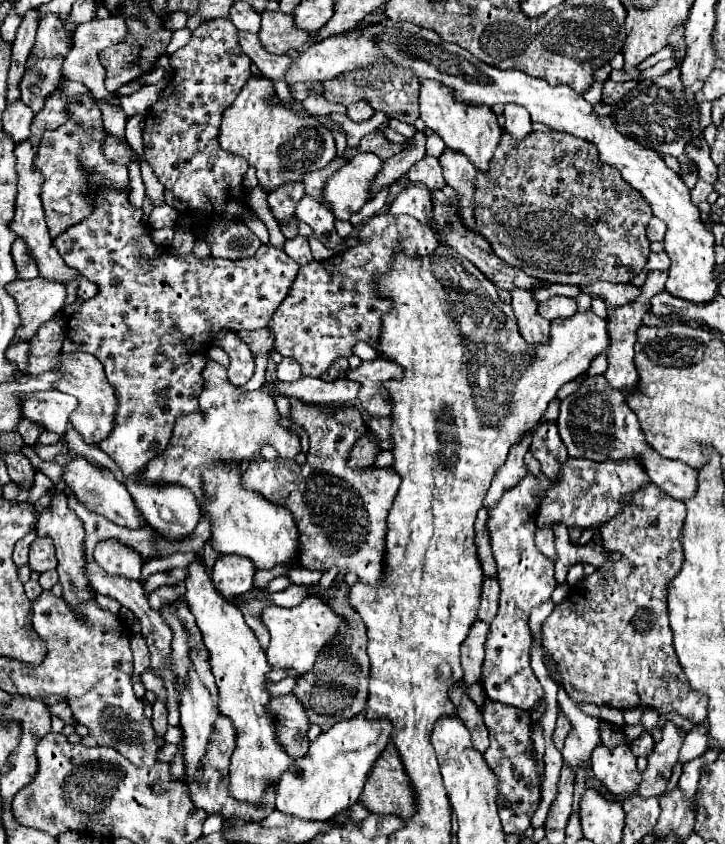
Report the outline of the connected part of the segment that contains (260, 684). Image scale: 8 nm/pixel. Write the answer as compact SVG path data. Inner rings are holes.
M200 561L188 567L184 585L188 607L196 617L196 625L200 627L204 645L210 653L210 665L218 687L218 711L220 715L226 715L236 729L236 749L230 759L230 793L238 801L260 807L262 793L268 785L278 781L278 777L292 765L292 759L274 739L274 717L266 711L270 695L264 685L268 683L266 673L270 671L270 663L266 661L266 653L254 631L246 625L240 609L228 603L226 597L220 597Z

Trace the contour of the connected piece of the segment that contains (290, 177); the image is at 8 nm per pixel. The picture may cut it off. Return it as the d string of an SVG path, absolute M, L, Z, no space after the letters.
M252 75L238 93L236 101L222 115L218 135L224 151L242 157L250 167L256 169L258 183L266 193L272 193L286 183L302 181L306 173L326 167L336 155L334 137L328 129L322 129L312 117L290 113L290 109L284 105L266 103L266 97L270 95L274 95L272 81Z

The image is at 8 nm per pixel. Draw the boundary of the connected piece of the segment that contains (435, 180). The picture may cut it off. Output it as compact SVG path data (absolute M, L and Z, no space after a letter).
M430 155L420 159L414 167L410 167L408 177L410 177L410 181L426 183L428 189L442 189L446 185L446 181L442 177L442 169L438 165L438 159L430 157Z

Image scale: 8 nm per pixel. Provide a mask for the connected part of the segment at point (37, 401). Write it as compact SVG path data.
M50 389L20 395L20 409L22 417L28 417L30 421L44 425L48 431L64 437L70 423L70 413L76 409L76 401L62 391Z

